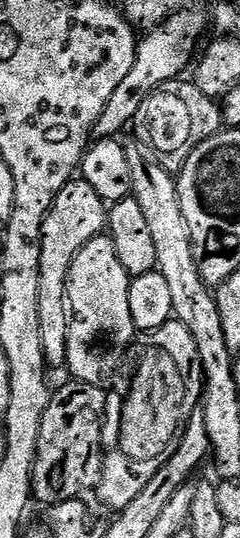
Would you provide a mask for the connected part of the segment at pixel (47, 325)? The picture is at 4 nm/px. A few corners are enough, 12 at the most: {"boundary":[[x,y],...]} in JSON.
{"boundary":[[80,177],[52,201],[40,241],[40,342],[66,367],[66,278],[108,227]]}

